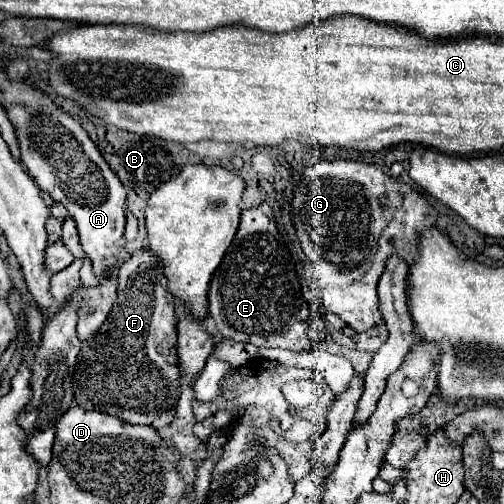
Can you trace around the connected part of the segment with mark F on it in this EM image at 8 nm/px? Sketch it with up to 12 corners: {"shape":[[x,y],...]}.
{"shape":[[144,249],[74,371],[74,401],[162,429],[178,393],[174,297]]}

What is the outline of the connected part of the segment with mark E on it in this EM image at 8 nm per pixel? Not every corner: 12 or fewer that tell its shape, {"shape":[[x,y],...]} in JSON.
{"shape":[[268,203],[242,213],[210,317],[256,347],[316,349]]}

